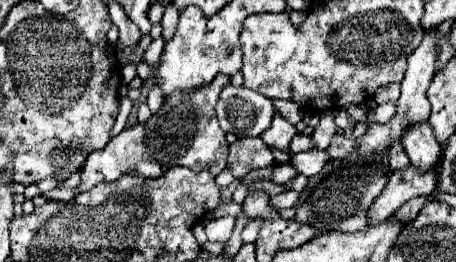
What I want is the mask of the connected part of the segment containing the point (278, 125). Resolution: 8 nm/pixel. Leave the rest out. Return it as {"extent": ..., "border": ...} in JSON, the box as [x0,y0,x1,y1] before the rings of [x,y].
{"extent":[262,114,296,152],"border":[[[276,114],[276,118],[272,120],[272,126],[262,134],[262,140],[270,146],[270,148],[278,148],[282,152],[288,152],[288,144],[290,140],[296,136],[296,126],[292,126],[286,118],[282,118],[280,114]]]}

